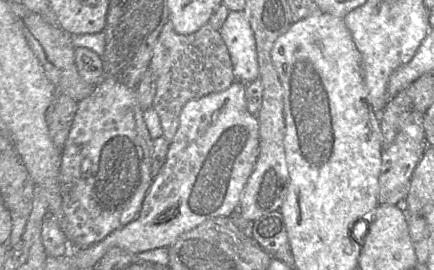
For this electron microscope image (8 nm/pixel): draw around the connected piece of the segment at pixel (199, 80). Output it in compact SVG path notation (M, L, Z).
M168 19L153 47L149 69L154 73L156 82L152 107L159 116L163 136L169 142L178 130L179 116L187 102L222 92L235 81L228 49L219 31L209 23L192 34L181 35L176 33Z

